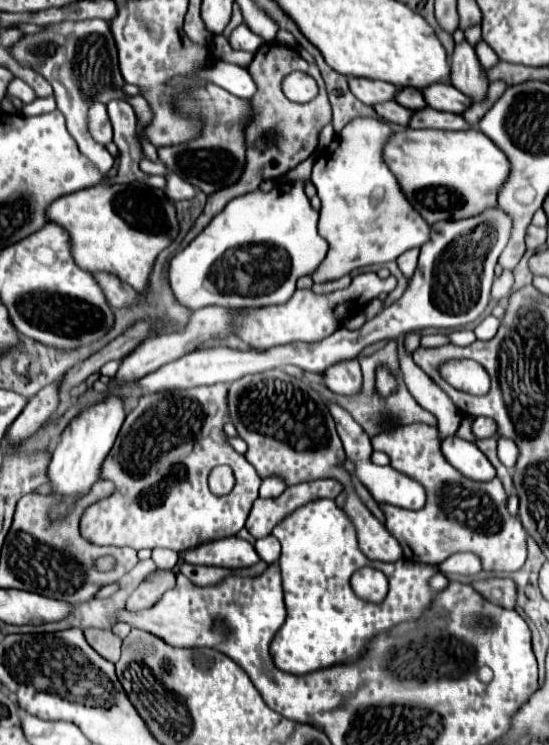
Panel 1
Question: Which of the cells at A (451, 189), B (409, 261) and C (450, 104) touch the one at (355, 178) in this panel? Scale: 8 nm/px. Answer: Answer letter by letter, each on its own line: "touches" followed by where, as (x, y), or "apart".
A: touches (400, 185)
B: touches (407, 250)
C: apart

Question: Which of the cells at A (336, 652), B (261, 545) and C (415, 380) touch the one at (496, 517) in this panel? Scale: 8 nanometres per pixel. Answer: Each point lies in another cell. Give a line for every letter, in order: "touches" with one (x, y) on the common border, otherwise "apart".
A: touches (420, 561)
B: apart
C: touches (437, 432)

